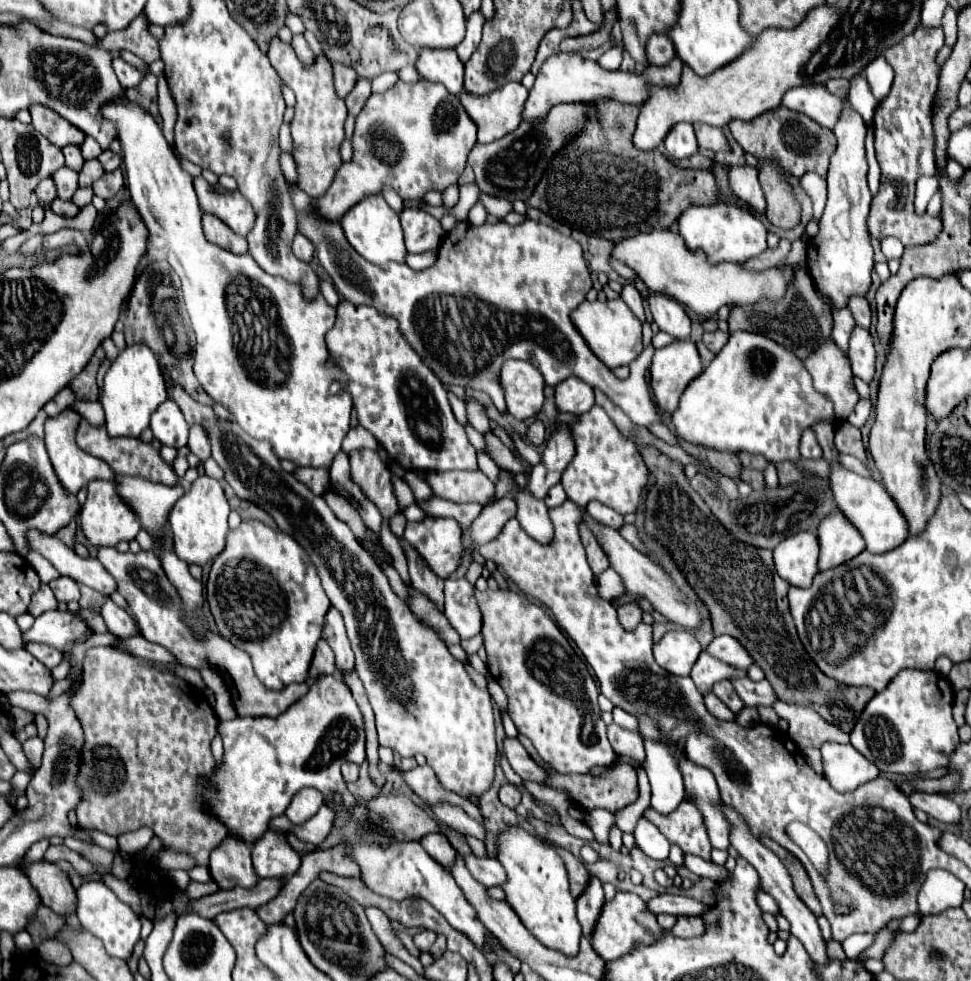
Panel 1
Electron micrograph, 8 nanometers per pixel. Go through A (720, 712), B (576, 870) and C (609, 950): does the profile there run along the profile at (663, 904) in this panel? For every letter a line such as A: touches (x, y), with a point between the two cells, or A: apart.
A: apart
B: apart
C: touches (650, 909)

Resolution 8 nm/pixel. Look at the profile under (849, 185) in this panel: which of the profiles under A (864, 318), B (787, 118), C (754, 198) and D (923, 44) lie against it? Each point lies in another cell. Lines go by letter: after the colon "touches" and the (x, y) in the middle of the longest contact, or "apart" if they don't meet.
A: touches (853, 296)
B: touches (832, 153)
C: apart
D: touches (868, 217)

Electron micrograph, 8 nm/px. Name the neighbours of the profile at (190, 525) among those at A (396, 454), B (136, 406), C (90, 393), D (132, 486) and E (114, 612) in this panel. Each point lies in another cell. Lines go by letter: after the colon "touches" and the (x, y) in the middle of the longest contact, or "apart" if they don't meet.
A: apart
B: apart
C: apart
D: touches (173, 505)
E: apart

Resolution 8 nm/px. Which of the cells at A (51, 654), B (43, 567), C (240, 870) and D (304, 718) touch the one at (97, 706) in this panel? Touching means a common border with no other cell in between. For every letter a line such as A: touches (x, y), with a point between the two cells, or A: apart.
A: apart
B: apart
C: touches (215, 847)
D: touches (205, 805)

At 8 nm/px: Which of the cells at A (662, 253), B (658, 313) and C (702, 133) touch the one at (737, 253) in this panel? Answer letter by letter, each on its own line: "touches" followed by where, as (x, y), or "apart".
A: touches (705, 252)
B: apart
C: apart

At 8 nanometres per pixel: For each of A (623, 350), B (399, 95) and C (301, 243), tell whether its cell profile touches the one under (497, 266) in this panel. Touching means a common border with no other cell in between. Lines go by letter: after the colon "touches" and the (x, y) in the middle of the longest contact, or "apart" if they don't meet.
A: touches (585, 339)
B: touches (323, 216)
C: touches (309, 241)

